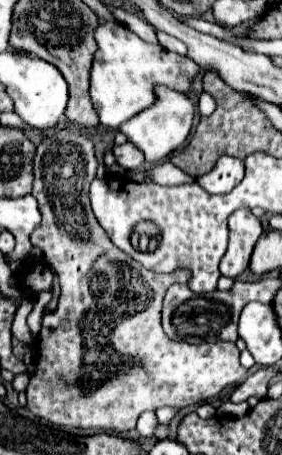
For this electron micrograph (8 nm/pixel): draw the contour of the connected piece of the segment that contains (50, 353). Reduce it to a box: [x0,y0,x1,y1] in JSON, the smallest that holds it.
[27,129,247,435]

